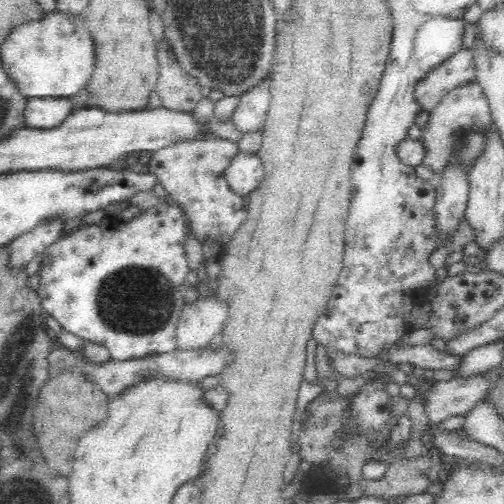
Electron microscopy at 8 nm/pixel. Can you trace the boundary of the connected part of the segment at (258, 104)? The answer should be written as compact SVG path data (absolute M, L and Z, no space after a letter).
M270 80L240 98L232 122L244 135L258 134L264 130L270 104L269 86Z

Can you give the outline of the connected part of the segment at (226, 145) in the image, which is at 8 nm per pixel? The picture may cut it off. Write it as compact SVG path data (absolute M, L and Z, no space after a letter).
M211 132L196 133L153 151L149 168L158 173L160 184L168 194L180 202L188 227L194 228L201 240L204 240L204 235L214 234L222 235L228 242L246 220L246 205L242 198L229 191L224 176L226 167L238 152L238 143Z

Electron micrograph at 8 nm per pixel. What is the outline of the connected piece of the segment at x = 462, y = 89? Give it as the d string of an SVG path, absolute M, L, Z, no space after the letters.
M475 81L458 85L429 111L429 123L422 134L426 145L426 158L423 164L439 174L449 156L454 151L458 151L462 159L466 160L466 165L469 166L469 162L480 150L483 141L481 130L490 121L491 110L483 88Z

